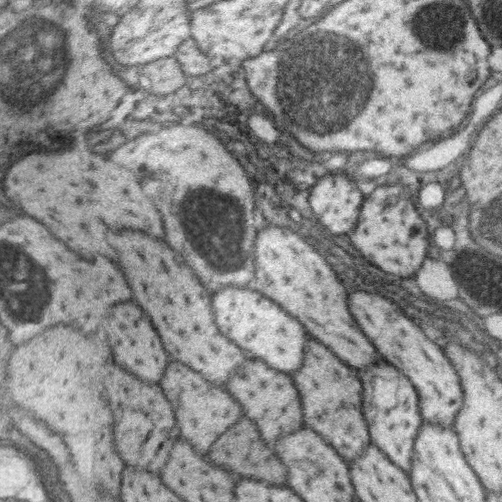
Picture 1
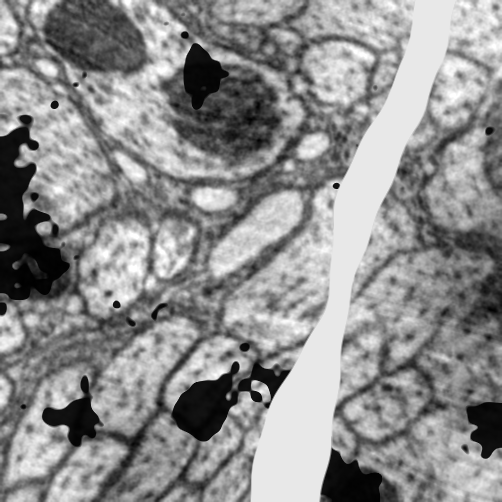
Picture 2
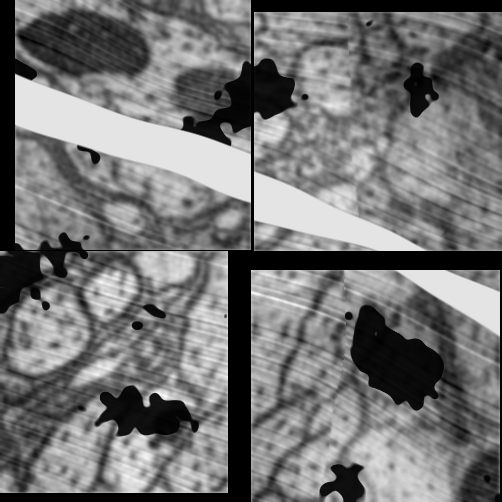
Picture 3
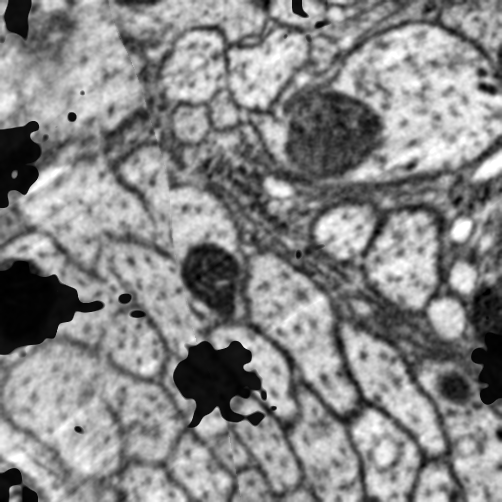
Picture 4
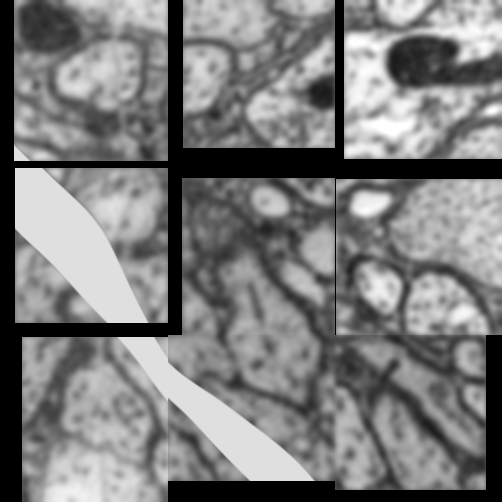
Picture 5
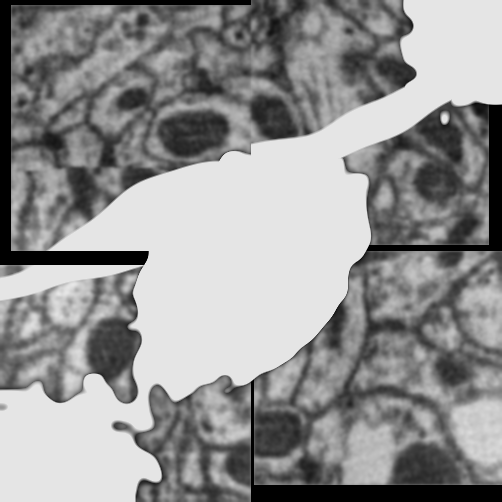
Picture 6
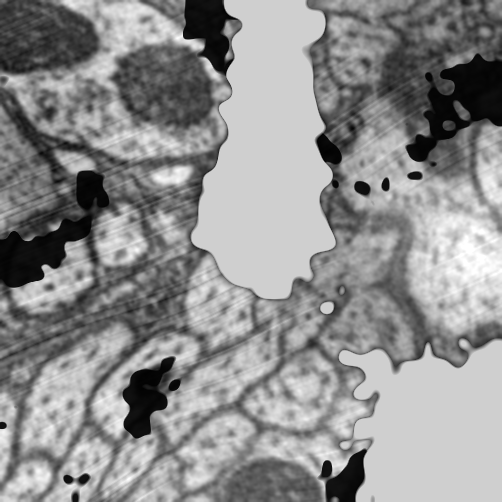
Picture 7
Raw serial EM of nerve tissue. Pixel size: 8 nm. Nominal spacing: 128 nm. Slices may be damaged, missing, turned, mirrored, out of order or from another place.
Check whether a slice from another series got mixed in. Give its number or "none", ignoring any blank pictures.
6

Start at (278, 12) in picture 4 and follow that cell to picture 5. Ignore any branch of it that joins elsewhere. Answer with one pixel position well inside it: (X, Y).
(305, 0)

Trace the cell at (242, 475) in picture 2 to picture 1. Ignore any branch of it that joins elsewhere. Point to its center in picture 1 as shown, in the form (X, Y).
(236, 449)

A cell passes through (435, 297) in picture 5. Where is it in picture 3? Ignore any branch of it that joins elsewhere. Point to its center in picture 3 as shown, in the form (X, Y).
(51, 331)

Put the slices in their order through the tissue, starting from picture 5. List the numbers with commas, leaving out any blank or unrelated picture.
5, 3, 7, 2, 1, 4

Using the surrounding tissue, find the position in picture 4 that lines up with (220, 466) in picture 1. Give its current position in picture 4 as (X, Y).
(229, 482)

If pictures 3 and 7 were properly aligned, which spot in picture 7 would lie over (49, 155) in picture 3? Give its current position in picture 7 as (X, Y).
(9, 108)

